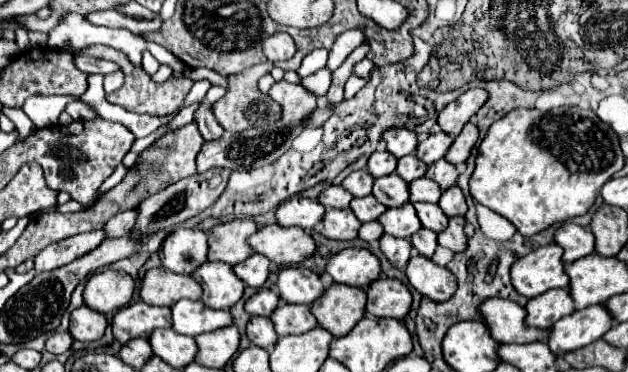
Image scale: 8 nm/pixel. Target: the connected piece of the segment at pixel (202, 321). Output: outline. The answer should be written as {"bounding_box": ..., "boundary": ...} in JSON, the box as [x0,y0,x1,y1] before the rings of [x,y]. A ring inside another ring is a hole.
{"bounding_box":[172,299,234,337],"boundary":[[[182,299],[176,305],[172,305],[172,327],[176,333],[196,337],[200,333],[216,331],[220,327],[232,325],[234,319],[230,315],[230,309],[210,309],[202,301],[190,301]]]}

